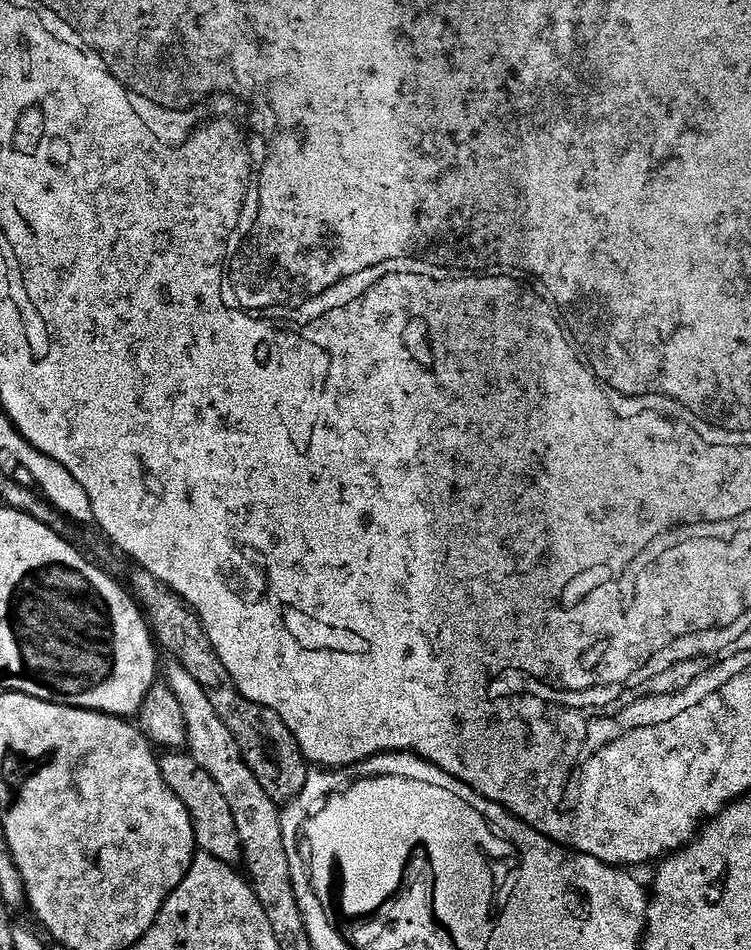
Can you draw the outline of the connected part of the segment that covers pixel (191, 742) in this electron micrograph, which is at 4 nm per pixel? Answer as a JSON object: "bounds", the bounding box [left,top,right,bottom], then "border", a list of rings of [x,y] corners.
{"bounds":[186,703,297,913],"border":[[[210,703],[203,705],[204,714],[188,712],[186,728],[188,730],[187,751],[218,782],[219,789],[230,804],[234,814],[235,825],[238,826],[238,836],[241,839],[245,865],[248,864],[250,882],[256,891],[256,896],[268,913],[297,913],[296,891],[293,888],[292,875],[289,868],[289,856],[282,838],[281,805],[270,798],[267,783],[254,774],[253,770],[242,758],[242,751],[234,734],[227,728],[226,722],[219,717],[218,711]]]}

